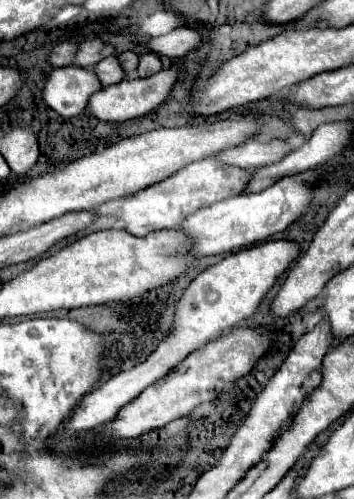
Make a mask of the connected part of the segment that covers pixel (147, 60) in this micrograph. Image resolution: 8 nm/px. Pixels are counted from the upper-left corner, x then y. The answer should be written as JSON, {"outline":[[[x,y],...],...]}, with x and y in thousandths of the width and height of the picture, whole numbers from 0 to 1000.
{"outline":[[[424,102],[424,106],[407,106],[407,110],[395,114],[395,130],[390,130],[384,146],[390,146],[390,154],[424,154],[424,150],[446,146],[452,138],[458,138],[452,114]]]}

